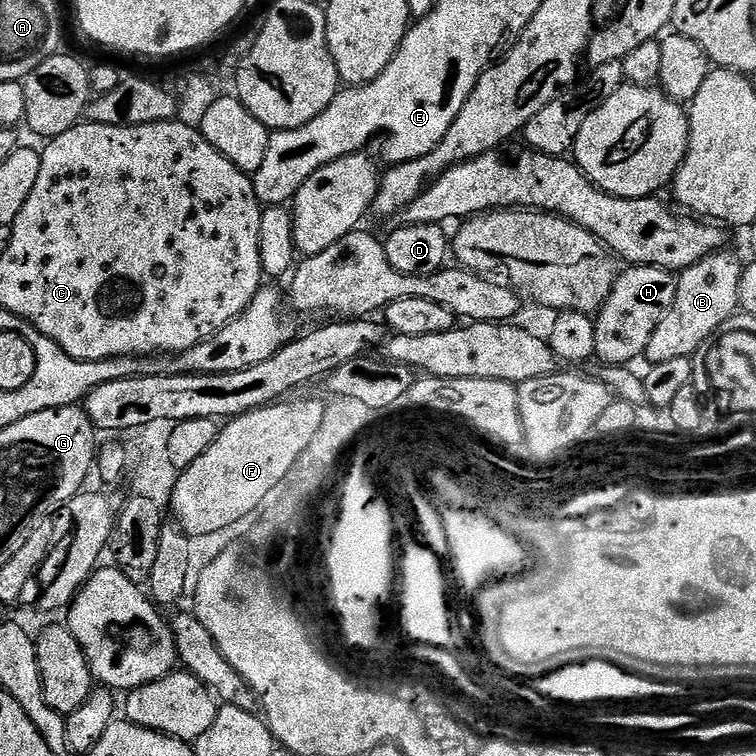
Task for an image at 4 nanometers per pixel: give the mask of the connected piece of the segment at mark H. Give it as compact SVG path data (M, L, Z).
M633 265L621 271L614 290L594 316L595 359L605 365L631 365L647 353L650 338L677 296L677 277L664 268Z

